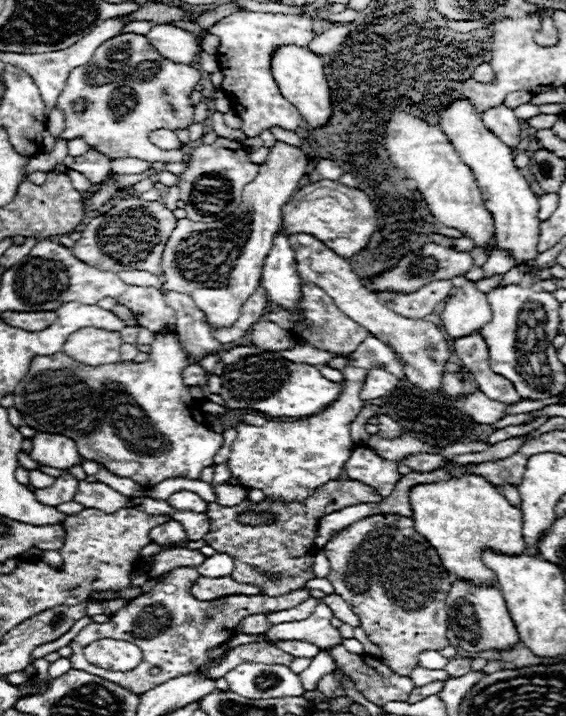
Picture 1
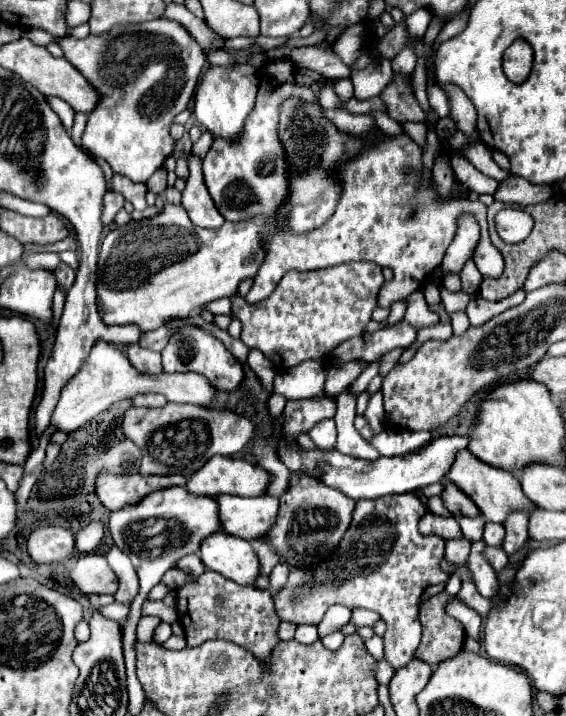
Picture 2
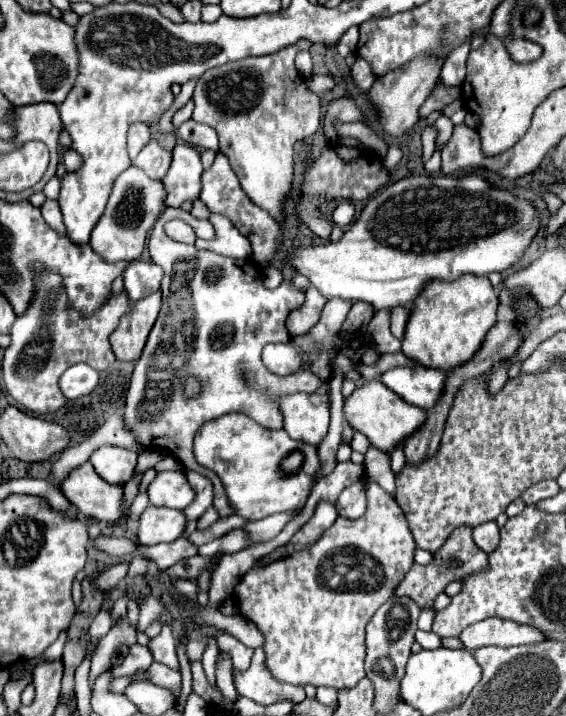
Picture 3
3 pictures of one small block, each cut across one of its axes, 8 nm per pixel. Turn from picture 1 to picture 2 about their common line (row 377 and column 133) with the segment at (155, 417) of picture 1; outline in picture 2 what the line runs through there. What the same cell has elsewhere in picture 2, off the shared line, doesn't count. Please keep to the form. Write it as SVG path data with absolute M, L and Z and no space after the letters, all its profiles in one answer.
M156 18L112 28L100 36L90 34L82 40L52 38L38 28L22 28L22 36L40 46L56 40L68 62L100 90L102 100L88 116L82 142L92 154L104 158L114 172L146 184L174 148L168 134L172 118L186 110L206 60L188 30L176 20Z

